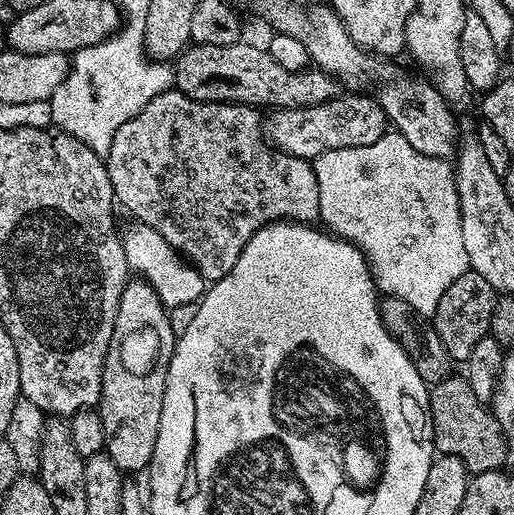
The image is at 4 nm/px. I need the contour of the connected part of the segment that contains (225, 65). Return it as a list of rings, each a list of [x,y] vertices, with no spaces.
[[[240,41],[229,45],[188,46],[174,60],[174,90],[202,103],[245,103],[256,109],[282,109],[319,105],[341,94],[341,83],[328,71],[308,69],[294,71],[277,65],[266,46],[254,47]]]

